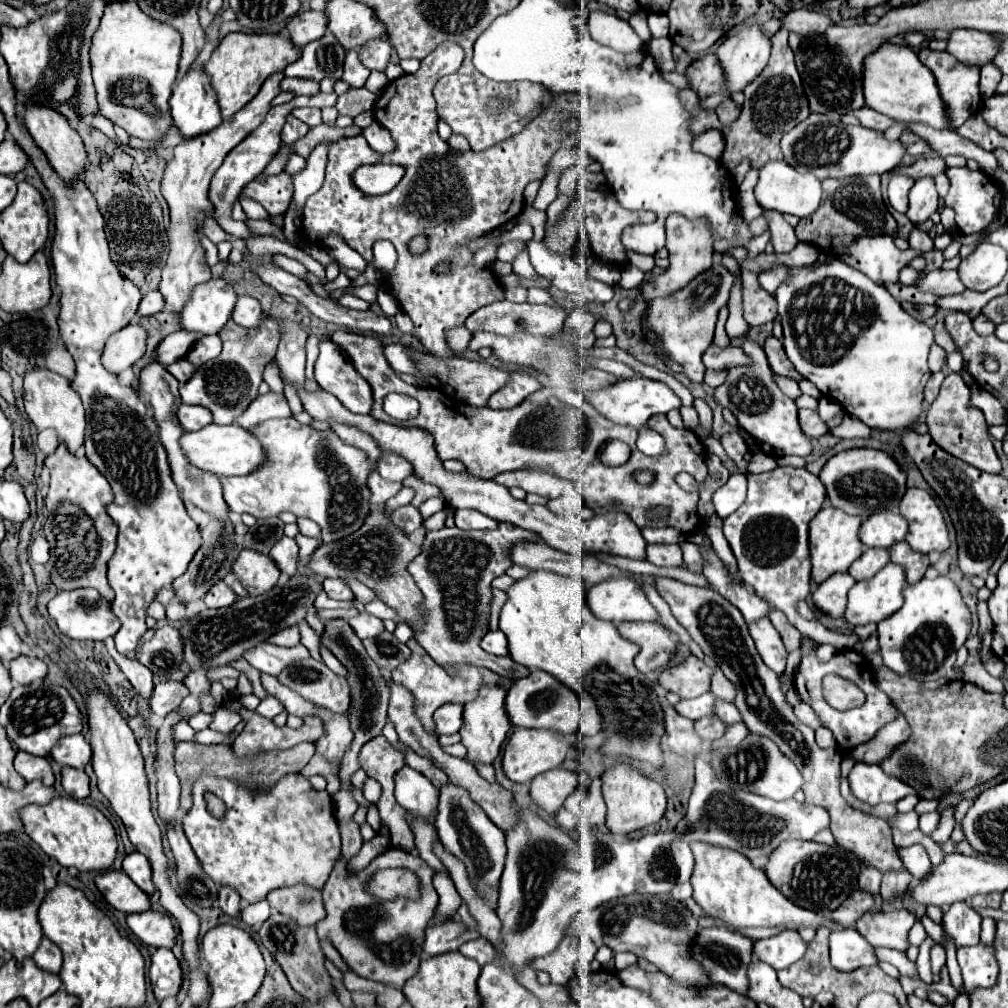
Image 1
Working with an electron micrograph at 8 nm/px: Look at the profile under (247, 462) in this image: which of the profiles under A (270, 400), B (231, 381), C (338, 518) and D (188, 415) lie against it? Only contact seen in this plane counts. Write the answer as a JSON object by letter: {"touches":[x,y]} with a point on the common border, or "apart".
{"A":{"touches":[242,427]},"B":{"touches":[222,424]},"C":{"touches":[257,467]},"D":{"touches":[199,429]}}

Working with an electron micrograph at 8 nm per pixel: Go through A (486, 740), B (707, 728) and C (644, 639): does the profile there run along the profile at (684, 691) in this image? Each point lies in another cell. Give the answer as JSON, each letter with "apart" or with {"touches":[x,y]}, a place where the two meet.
{"A":"apart","B":"apart","C":{"touches":[664,668]}}

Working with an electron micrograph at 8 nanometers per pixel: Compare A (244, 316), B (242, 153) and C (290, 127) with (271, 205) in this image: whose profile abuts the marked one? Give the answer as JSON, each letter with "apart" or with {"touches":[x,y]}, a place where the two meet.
{"A":"apart","B":{"touches":[247,183]},"C":"apart"}

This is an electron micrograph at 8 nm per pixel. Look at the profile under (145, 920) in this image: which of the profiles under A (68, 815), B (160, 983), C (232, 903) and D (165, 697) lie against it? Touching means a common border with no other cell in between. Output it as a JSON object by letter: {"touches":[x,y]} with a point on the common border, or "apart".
{"A":"apart","B":{"touches":[161,947]},"C":"apart","D":"apart"}

